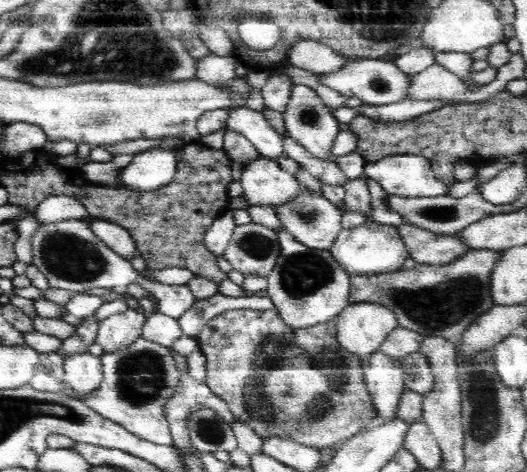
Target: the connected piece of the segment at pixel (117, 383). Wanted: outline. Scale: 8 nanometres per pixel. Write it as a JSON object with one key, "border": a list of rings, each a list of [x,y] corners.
{"border":[[[141,336],[118,352],[104,352],[100,356],[104,381],[101,388],[90,395],[78,395],[66,382],[53,378],[44,365],[39,364],[37,373],[28,385],[42,392],[63,392],[92,407],[100,415],[121,424],[138,438],[160,445],[172,446],[173,438],[165,415],[165,406],[178,388],[180,372],[171,355],[172,348],[150,342]]]}

